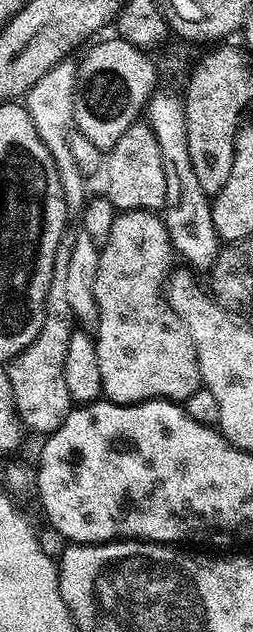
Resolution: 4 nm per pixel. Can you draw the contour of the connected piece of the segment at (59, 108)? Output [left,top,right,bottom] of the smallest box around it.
[24,60,84,208]

